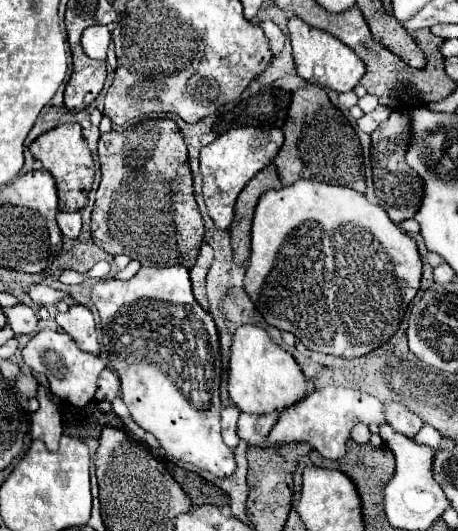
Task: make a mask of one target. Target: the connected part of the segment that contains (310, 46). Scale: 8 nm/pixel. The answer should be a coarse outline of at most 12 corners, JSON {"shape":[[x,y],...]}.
{"shape":[[288,20],[306,82],[350,92],[364,62],[338,38]]}

